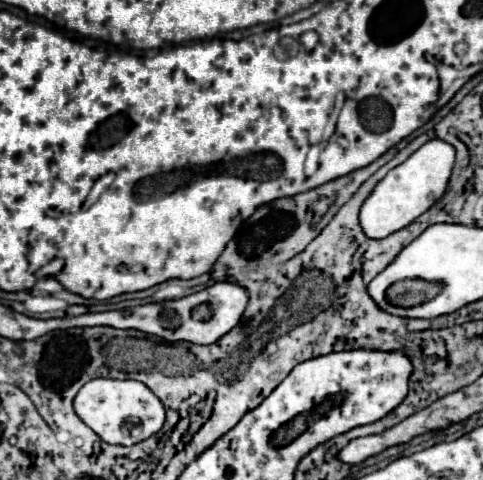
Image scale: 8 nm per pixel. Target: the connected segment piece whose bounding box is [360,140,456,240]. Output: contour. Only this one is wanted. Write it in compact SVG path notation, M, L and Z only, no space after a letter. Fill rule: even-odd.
M428 140L406 162L392 168L360 208L360 226L368 238L386 238L424 214L448 188L456 150L444 140Z

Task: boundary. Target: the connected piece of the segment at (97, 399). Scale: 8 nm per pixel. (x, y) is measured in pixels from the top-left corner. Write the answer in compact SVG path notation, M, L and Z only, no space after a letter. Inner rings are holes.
M94 378L86 382L78 396L74 398L74 410L82 418L82 422L92 428L104 442L132 446L142 442L142 438L150 438L162 428L165 422L165 408L138 380L108 380Z

